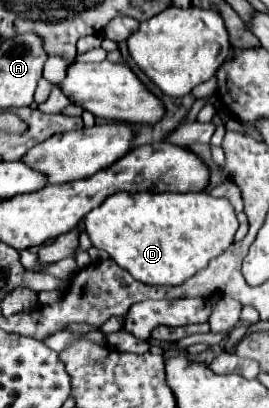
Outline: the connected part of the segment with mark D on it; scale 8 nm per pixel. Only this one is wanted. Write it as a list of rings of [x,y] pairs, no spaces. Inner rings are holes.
[[[207,191],[199,193],[113,193],[99,207],[89,211],[83,219],[85,233],[97,249],[103,249],[111,259],[127,269],[137,281],[147,285],[181,285],[199,269],[207,267],[211,259],[229,249],[239,227],[235,211],[227,199],[211,197]]]

